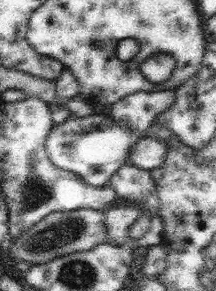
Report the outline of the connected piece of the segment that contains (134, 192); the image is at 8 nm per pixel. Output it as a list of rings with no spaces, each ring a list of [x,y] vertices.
[[[127,162],[111,176],[109,184],[121,201],[124,199],[133,203],[143,203],[145,210],[151,214],[158,214],[157,182],[152,179],[149,170],[143,170]]]

